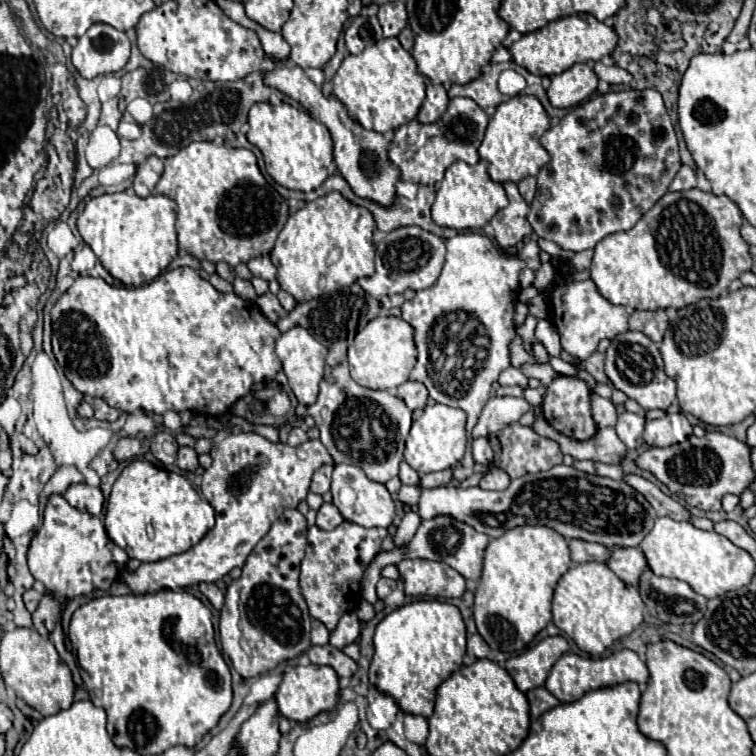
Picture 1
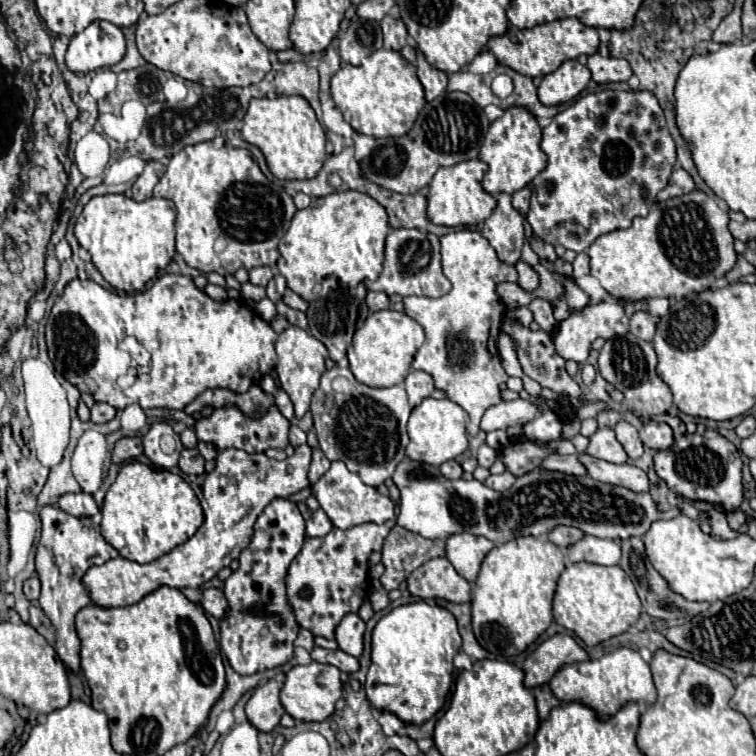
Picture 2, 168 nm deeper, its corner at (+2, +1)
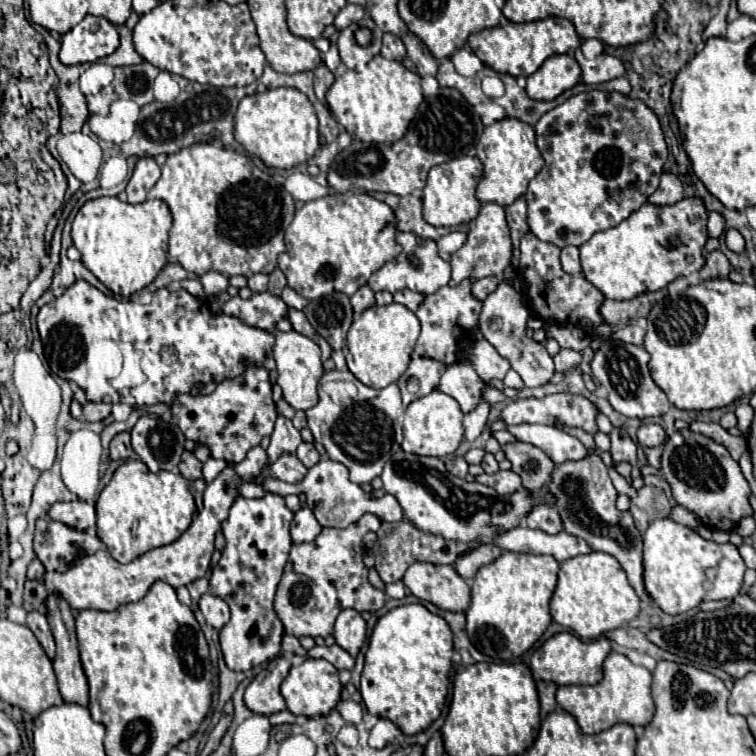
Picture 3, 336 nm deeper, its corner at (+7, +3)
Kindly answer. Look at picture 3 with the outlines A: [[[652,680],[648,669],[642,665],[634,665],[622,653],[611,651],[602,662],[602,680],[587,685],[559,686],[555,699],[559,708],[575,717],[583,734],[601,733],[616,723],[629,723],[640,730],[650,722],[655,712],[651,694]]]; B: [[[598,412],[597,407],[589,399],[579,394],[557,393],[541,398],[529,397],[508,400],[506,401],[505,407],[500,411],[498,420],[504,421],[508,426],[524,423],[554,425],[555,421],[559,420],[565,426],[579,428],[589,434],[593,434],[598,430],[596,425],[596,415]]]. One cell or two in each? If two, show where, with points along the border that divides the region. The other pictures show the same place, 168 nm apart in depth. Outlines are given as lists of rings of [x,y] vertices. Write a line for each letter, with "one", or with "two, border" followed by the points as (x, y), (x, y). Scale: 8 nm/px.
A: one
B: one

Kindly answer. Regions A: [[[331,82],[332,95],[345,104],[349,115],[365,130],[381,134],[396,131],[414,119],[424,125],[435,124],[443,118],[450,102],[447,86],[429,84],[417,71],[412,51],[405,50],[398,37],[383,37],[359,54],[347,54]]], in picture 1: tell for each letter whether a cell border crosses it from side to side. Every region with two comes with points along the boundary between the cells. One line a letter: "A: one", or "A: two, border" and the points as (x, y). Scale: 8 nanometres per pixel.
A: two, border (427, 82), (425, 85), (425, 96), (418, 109), (416, 118)

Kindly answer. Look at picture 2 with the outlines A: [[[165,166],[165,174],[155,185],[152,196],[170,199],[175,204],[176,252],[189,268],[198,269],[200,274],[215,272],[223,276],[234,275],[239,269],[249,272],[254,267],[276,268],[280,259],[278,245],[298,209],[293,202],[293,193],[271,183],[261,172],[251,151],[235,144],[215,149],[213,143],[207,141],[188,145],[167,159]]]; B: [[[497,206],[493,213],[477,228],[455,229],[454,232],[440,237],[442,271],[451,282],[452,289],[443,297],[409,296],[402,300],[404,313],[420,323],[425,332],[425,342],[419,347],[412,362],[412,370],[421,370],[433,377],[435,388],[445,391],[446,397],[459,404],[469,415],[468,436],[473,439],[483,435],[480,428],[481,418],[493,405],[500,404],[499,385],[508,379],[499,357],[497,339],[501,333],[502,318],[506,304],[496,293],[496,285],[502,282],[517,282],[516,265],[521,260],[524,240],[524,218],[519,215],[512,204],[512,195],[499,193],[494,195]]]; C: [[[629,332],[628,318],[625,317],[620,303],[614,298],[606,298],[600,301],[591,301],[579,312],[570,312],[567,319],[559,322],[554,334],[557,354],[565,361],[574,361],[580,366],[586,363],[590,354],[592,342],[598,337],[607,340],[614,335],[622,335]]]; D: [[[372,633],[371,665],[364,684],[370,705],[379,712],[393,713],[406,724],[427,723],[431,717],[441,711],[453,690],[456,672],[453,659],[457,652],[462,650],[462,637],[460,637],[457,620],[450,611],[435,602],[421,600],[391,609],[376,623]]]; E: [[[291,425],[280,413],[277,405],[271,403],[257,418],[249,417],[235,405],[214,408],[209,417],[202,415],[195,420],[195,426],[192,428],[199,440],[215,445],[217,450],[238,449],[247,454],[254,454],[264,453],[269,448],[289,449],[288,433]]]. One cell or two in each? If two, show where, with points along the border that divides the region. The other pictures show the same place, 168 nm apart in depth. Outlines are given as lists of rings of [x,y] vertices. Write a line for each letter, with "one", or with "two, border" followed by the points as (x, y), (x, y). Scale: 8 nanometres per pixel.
A: one
B: two, border (479, 229), (480, 234), (493, 247), (497, 258), (503, 263), (515, 266)
C: one
D: one
E: one

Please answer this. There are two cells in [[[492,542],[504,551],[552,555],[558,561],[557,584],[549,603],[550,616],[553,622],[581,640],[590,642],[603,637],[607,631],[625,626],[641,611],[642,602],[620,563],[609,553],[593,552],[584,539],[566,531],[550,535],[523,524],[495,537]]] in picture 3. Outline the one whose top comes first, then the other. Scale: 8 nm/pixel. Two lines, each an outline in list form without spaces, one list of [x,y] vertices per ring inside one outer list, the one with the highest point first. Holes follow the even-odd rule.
[[[526,524],[504,532],[492,542],[504,551],[552,555],[558,563],[563,563],[576,555],[593,552],[584,539],[570,535],[566,531],[550,535],[544,531],[530,529]]]
[[[592,552],[559,563],[557,584],[549,610],[553,622],[573,632],[581,640],[590,642],[632,621],[641,611],[641,604],[615,557],[609,553]]]

